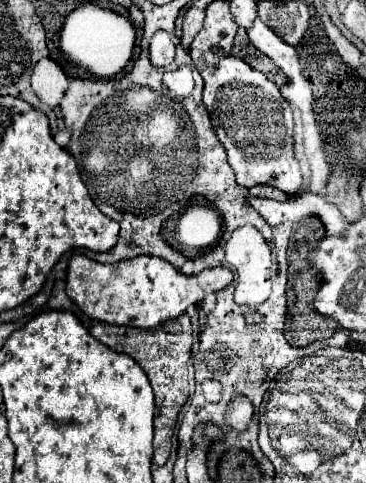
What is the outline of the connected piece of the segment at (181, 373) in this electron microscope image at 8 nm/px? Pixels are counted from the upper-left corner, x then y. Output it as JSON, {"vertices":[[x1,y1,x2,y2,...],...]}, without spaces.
{"vertices":[[180,315,174,321,168,321,164,327,156,329,134,329,134,327,120,327,120,325,106,325,106,323,96,323,90,333,104,343,106,347,112,347,118,353,124,353,132,357,148,375,154,397,156,397,156,415,154,415,154,465,164,465,168,455,170,455,170,445,172,439,168,435,174,433,178,413,182,405,188,399,188,359,192,351,192,325,188,315]]}

